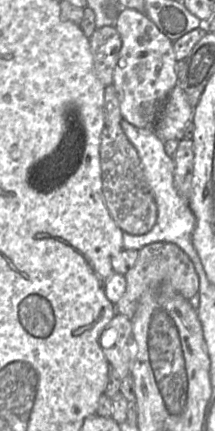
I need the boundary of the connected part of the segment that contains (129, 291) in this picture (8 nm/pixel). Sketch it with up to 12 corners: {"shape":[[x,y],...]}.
{"shape":[[154,242],[138,251],[115,304],[129,320],[144,293],[170,284],[184,298],[199,278],[176,244]]}

